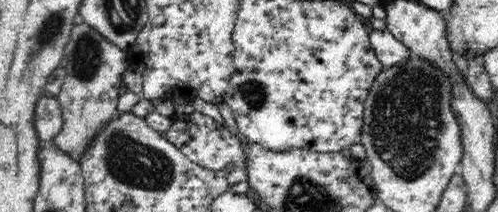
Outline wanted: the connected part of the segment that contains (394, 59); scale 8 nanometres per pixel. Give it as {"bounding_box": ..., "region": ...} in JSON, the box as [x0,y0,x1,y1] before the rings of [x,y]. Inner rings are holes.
{"bounding_box":[368,29,413,68],"region":[[[368,29],[368,39],[381,65],[386,68],[399,66],[413,57],[412,52],[394,34],[386,29]]]}

